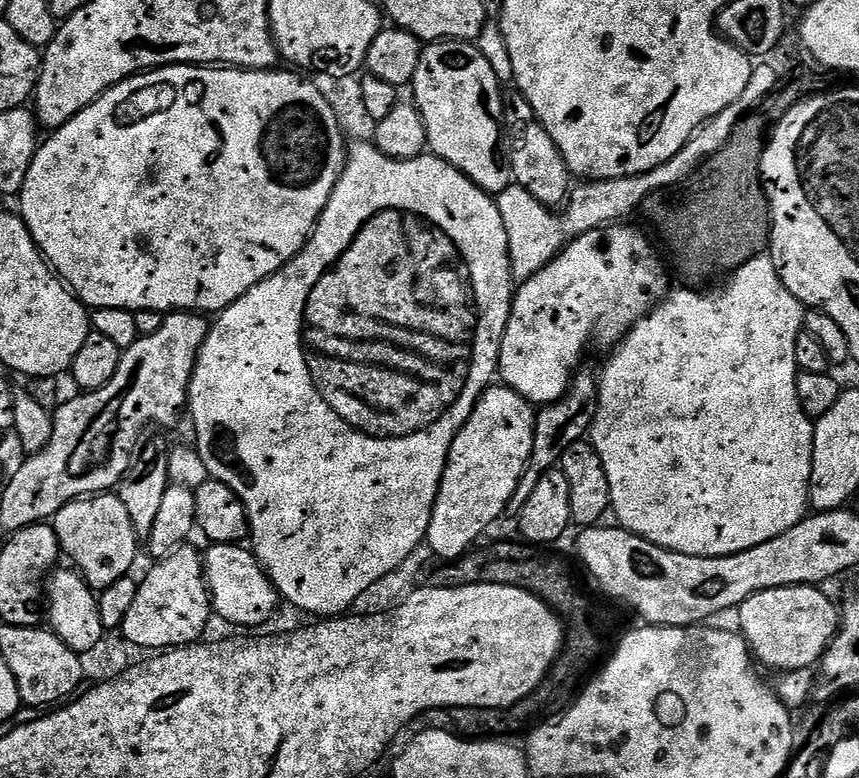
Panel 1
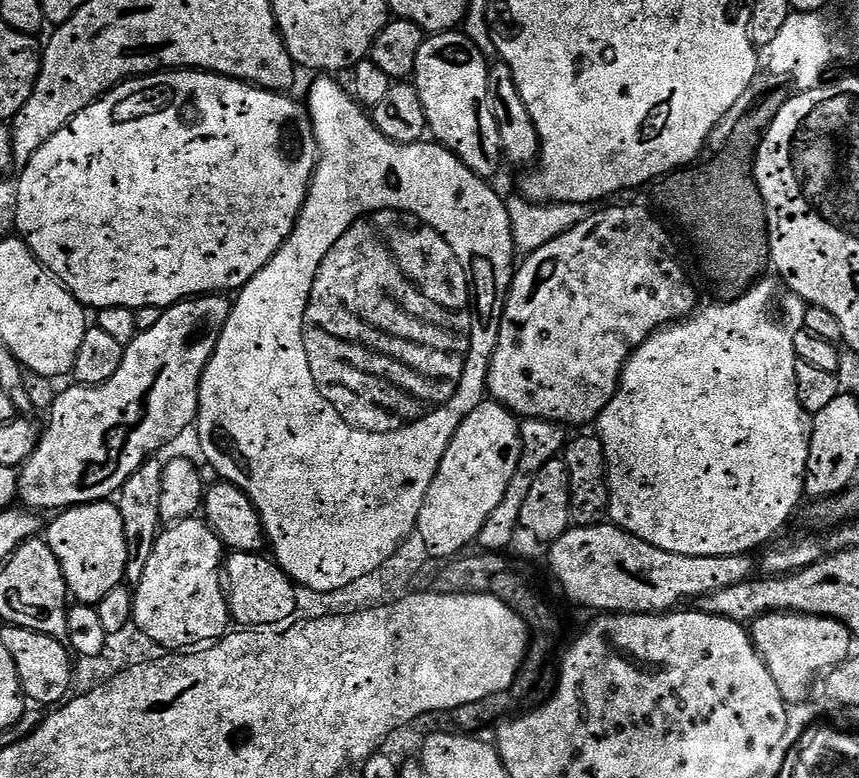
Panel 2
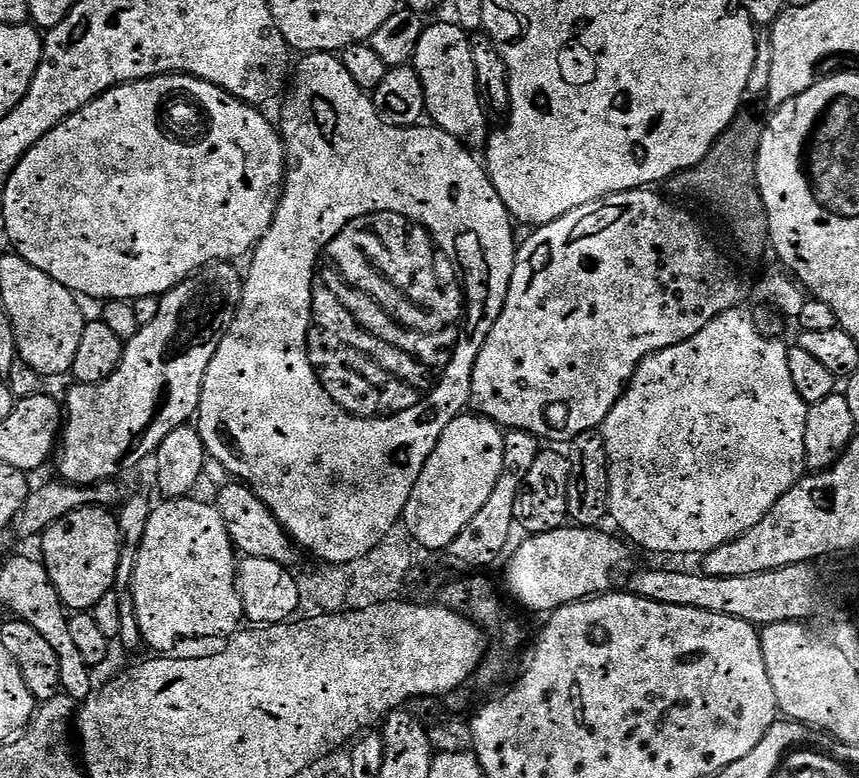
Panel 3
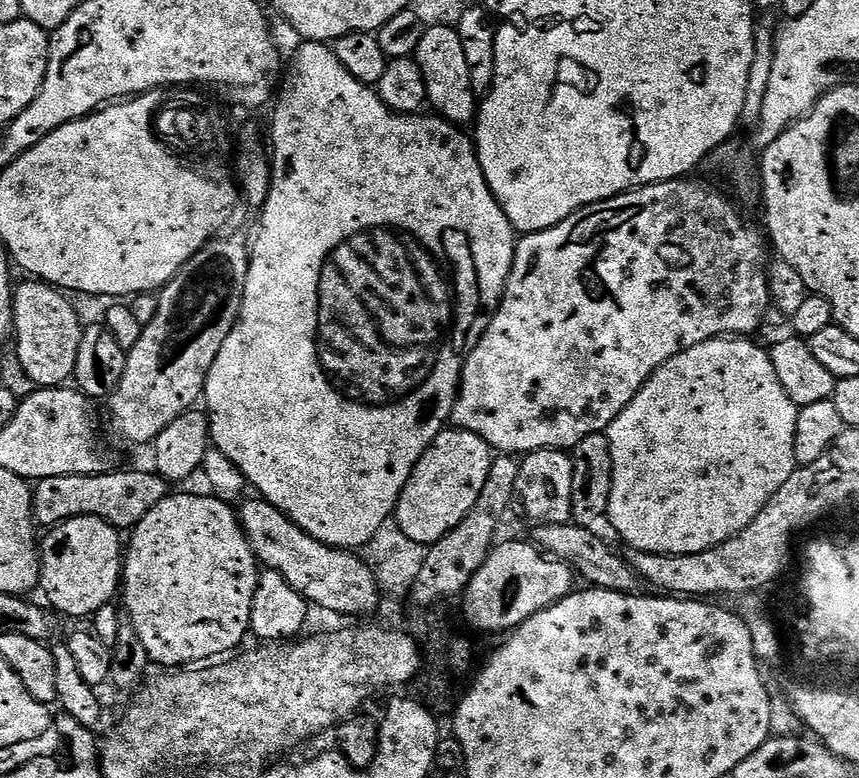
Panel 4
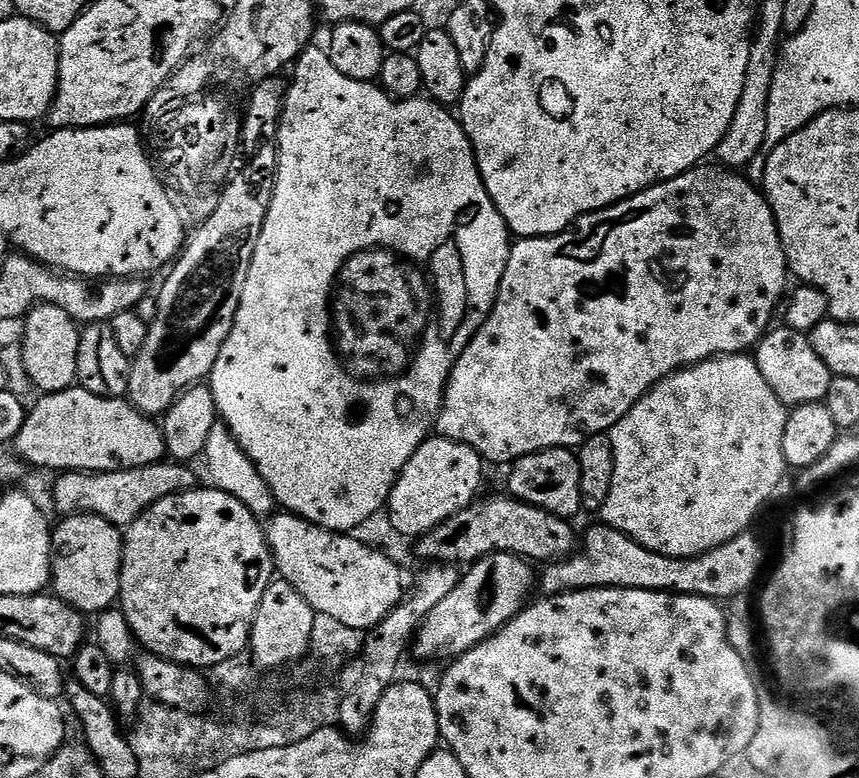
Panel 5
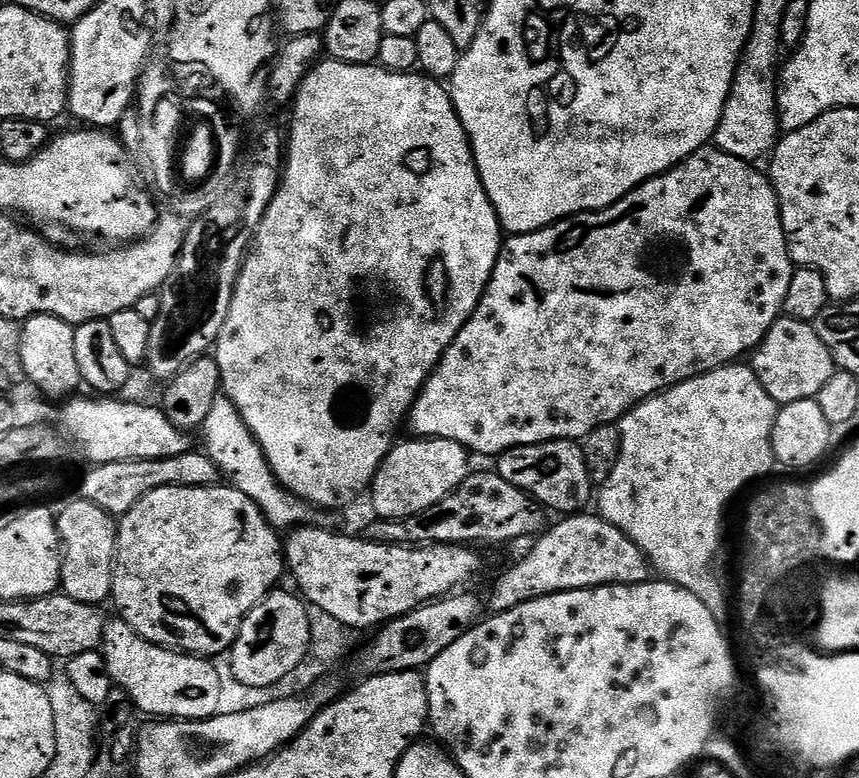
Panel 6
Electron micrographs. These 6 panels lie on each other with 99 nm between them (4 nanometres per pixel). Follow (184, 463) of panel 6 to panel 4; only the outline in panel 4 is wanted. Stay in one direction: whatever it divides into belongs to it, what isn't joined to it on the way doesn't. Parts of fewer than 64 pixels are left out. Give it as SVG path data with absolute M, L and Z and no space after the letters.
M113 470L103 472L100 476L58 476L37 480L34 484L32 506L35 523L44 530L51 530L57 524L75 516L98 516L103 520L109 520L116 528L131 530L168 495L170 495L169 481L155 471Z

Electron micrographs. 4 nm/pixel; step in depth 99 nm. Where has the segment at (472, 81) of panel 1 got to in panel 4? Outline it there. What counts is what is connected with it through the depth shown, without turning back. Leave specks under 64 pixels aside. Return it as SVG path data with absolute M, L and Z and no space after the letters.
M425 27L422 42L418 42L414 59L426 82L426 94L431 111L450 124L471 125L478 111L478 94L472 89L470 66L466 62L466 54L462 51L462 38L458 38L455 27Z

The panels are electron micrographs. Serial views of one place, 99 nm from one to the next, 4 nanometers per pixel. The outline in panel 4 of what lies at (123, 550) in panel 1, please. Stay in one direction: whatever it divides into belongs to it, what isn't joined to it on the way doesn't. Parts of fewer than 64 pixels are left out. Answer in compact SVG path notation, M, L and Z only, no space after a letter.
M75 516L57 524L43 537L40 549L40 583L48 600L60 612L68 616L91 617L102 606L113 603L122 588L122 540L121 529L109 520L98 516Z

